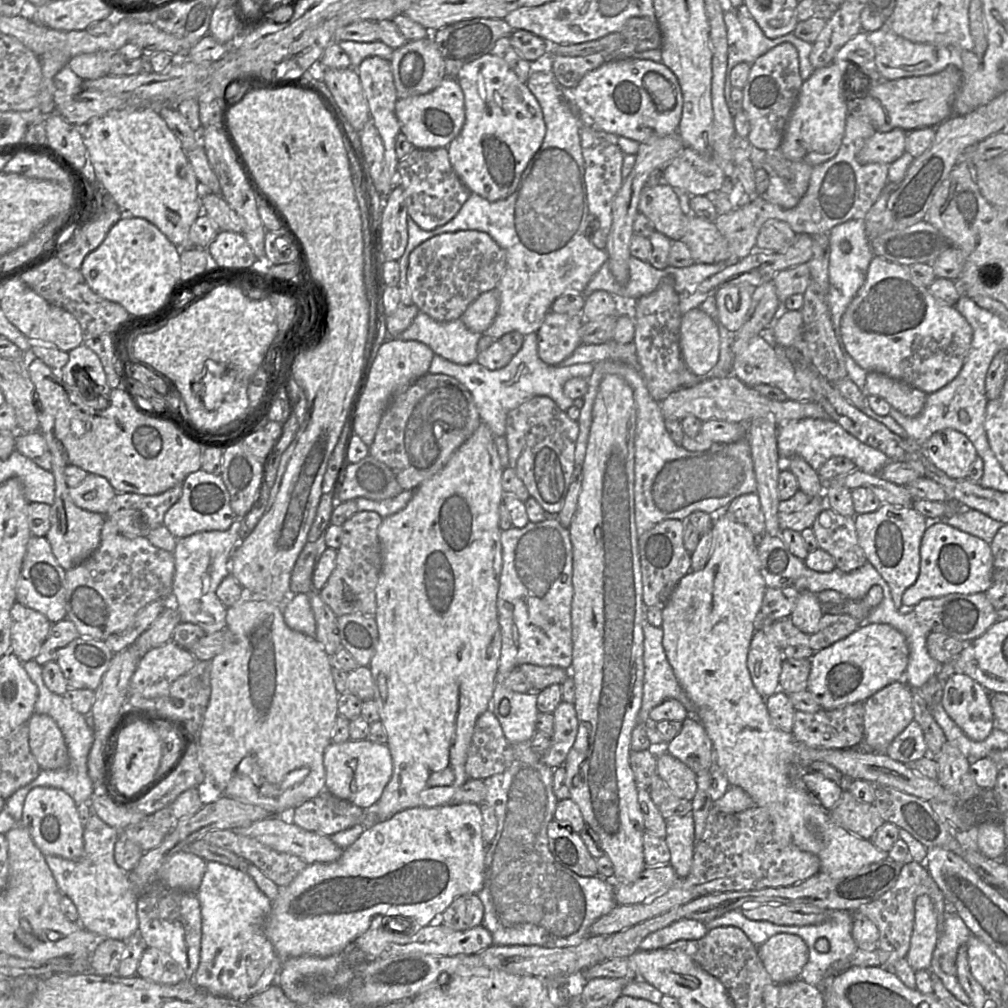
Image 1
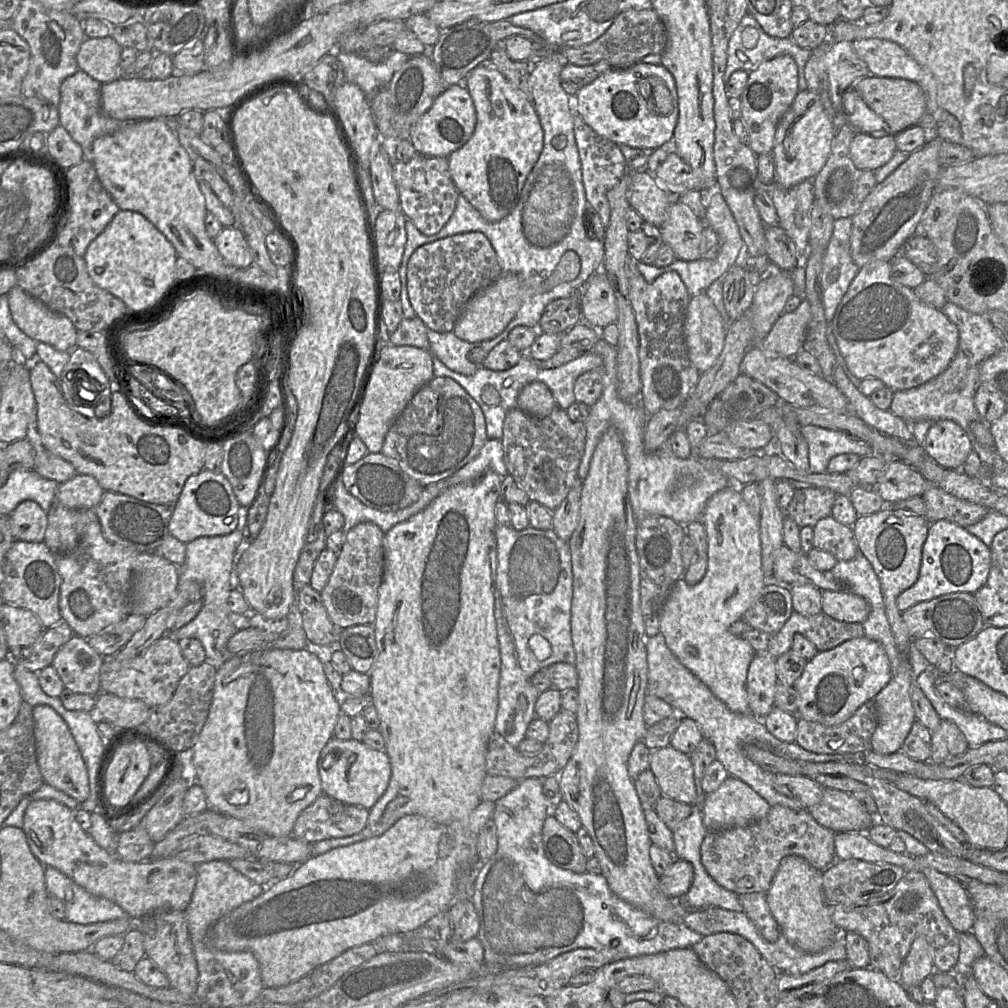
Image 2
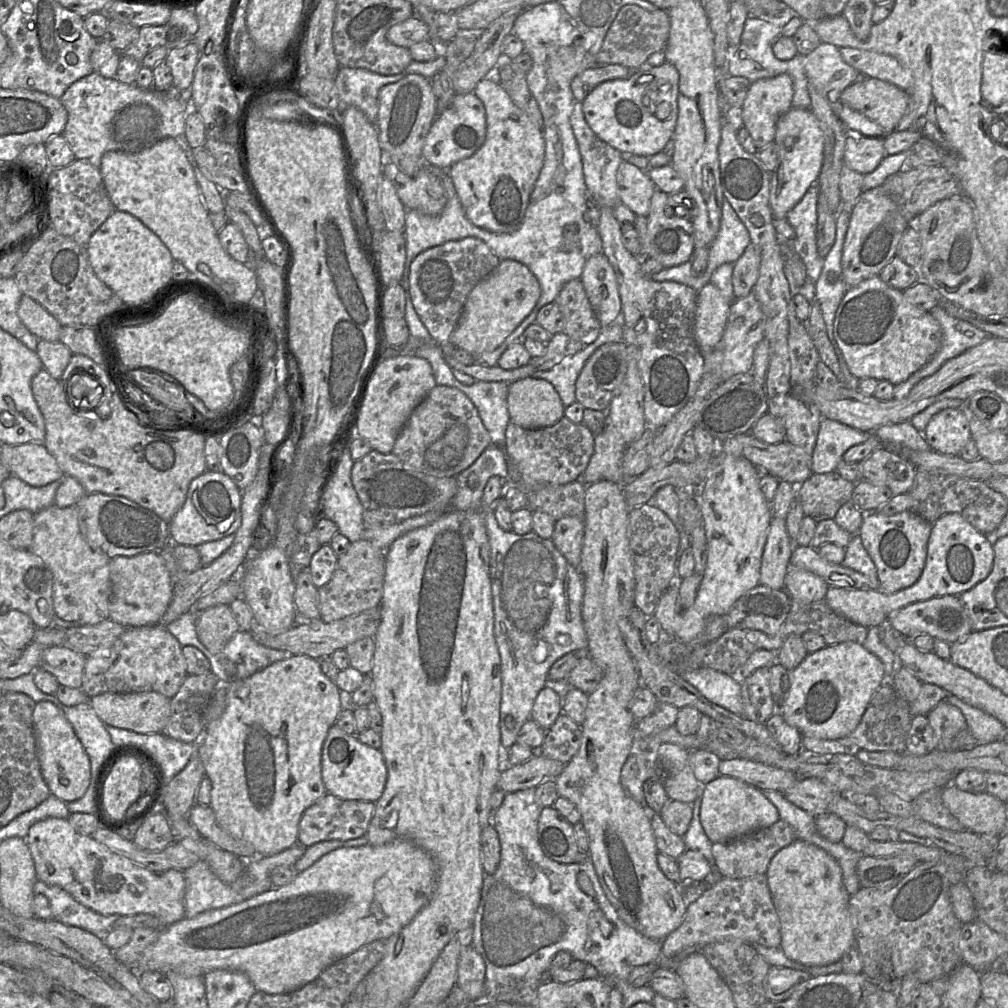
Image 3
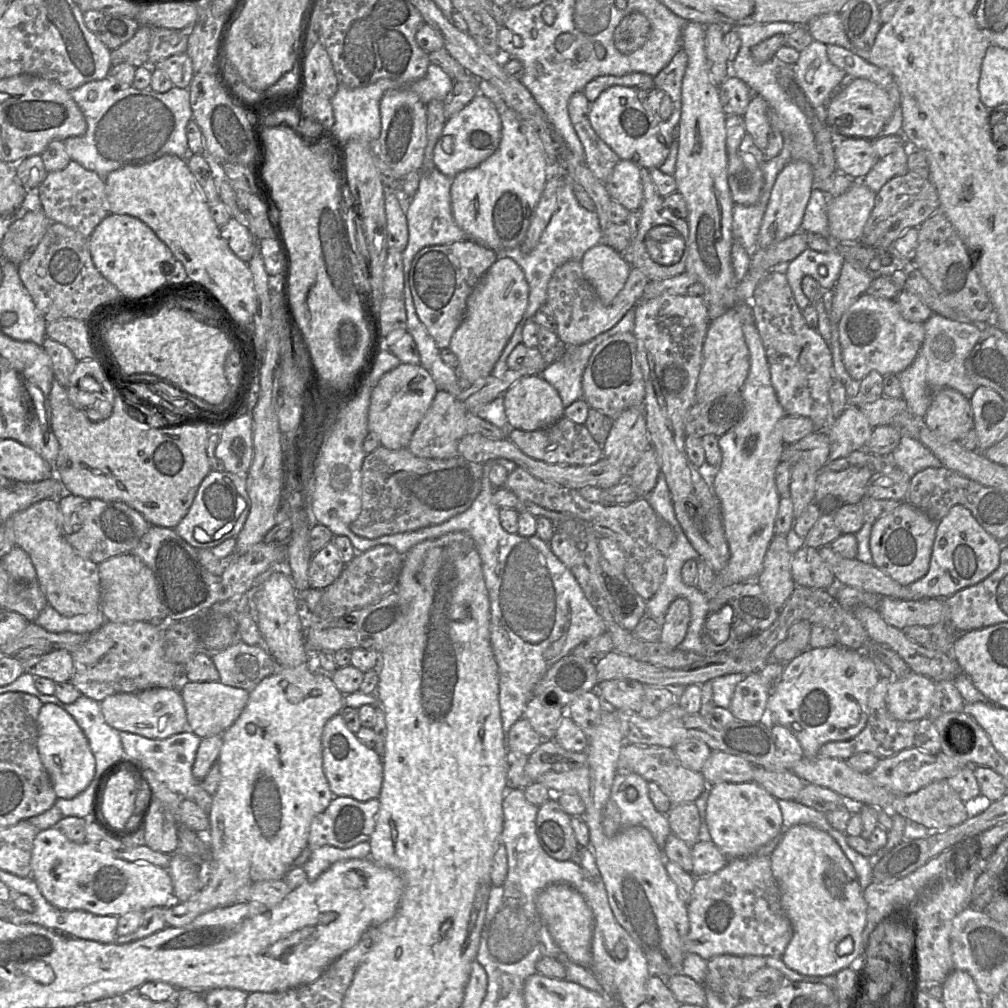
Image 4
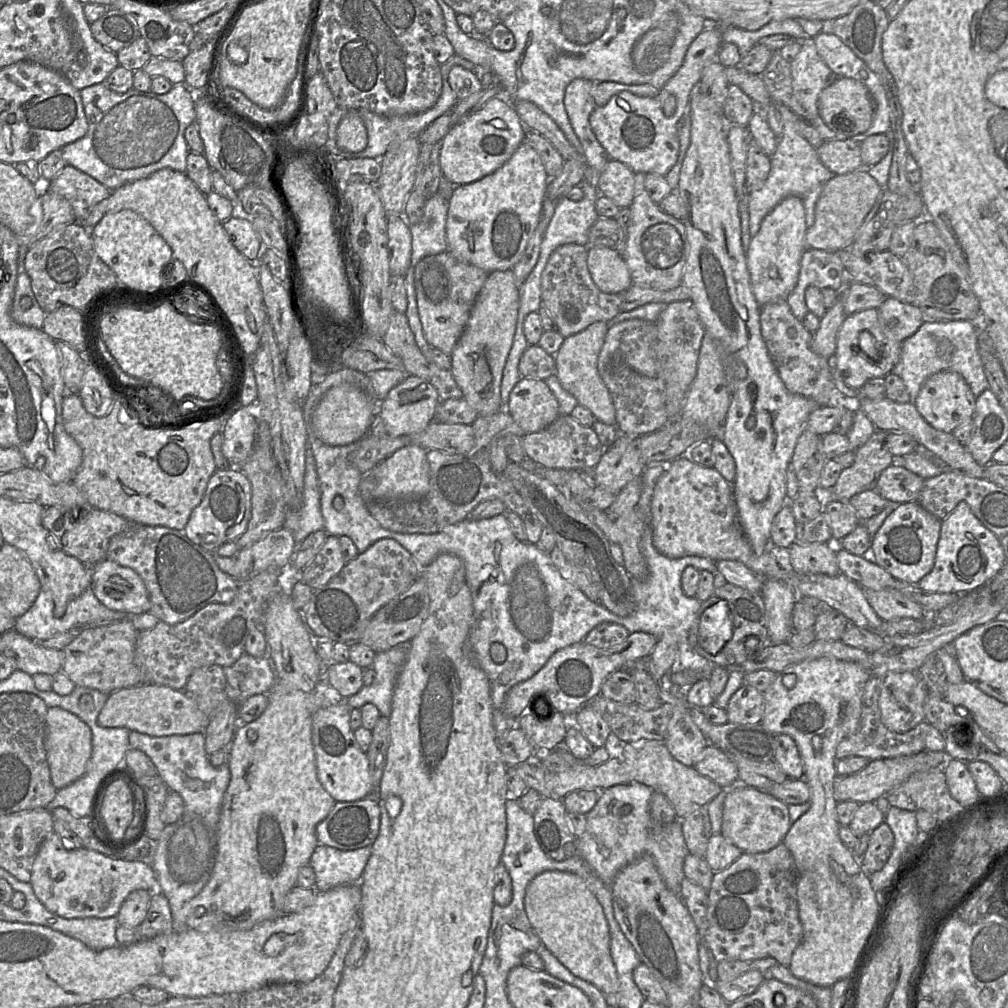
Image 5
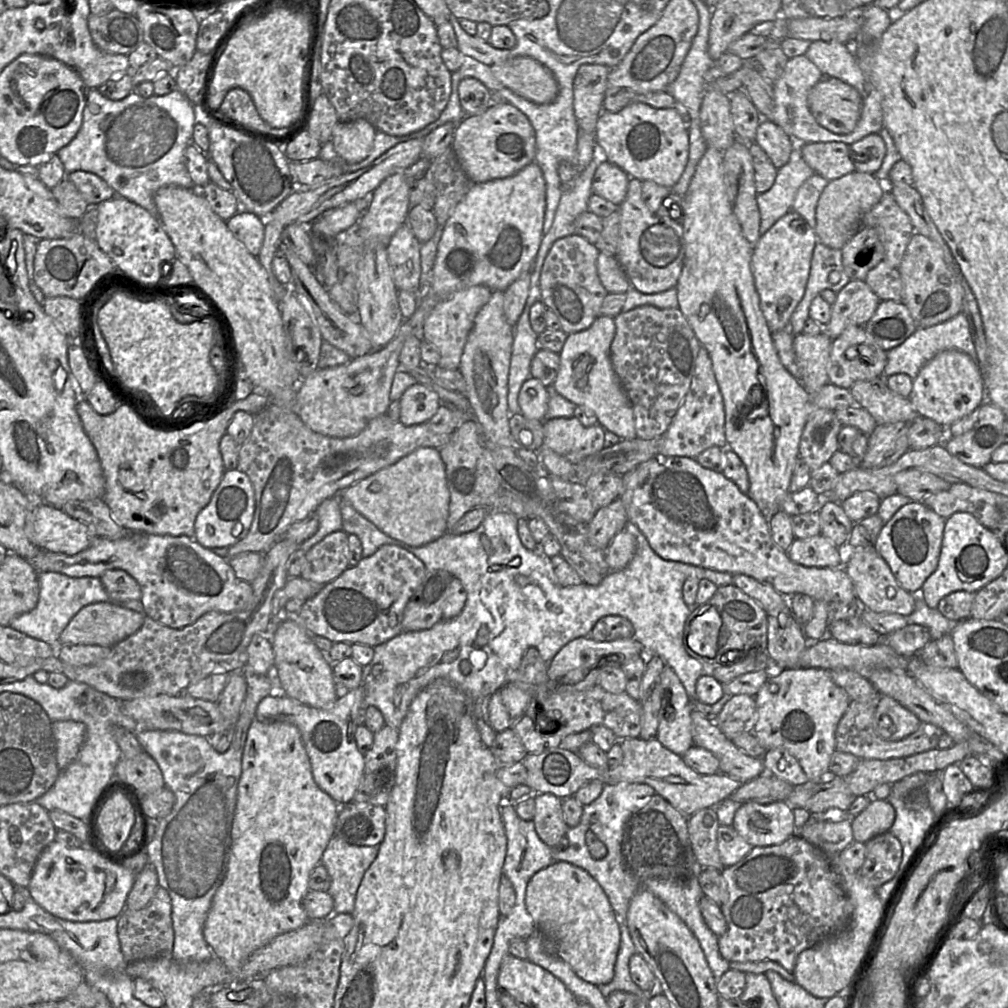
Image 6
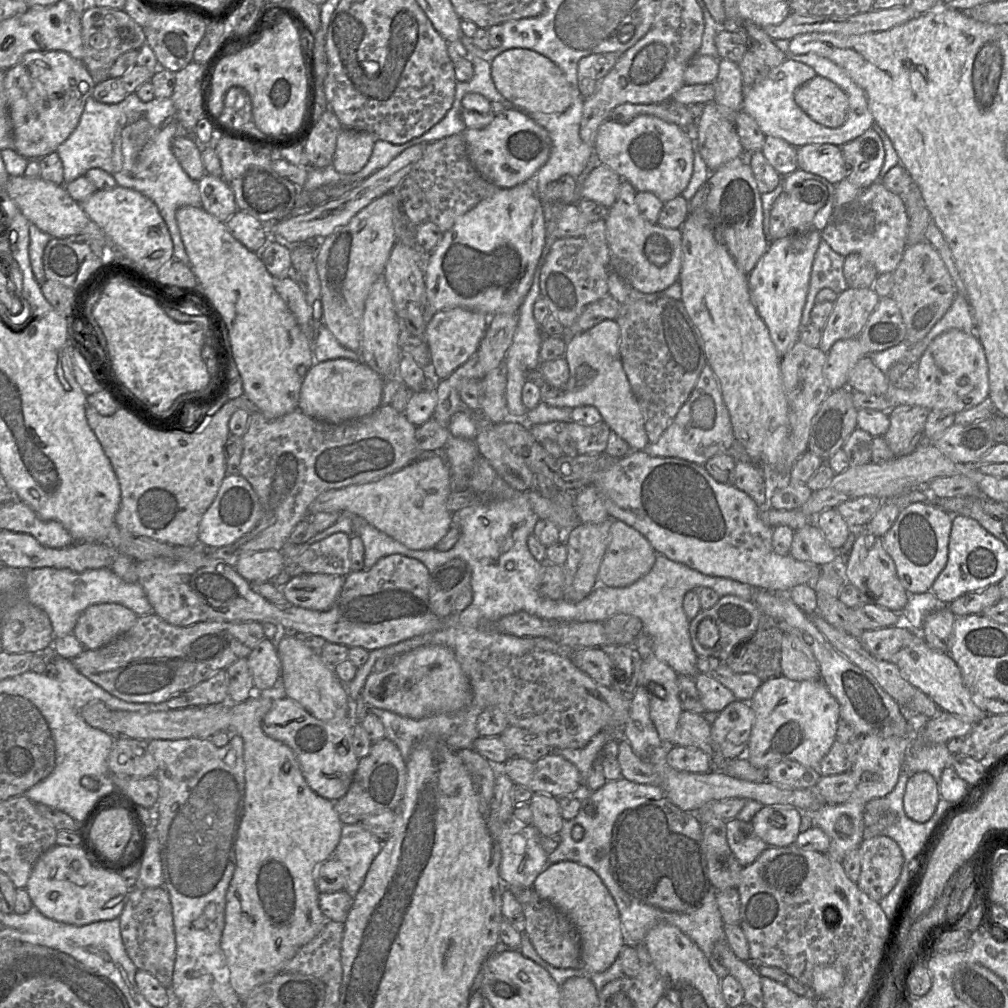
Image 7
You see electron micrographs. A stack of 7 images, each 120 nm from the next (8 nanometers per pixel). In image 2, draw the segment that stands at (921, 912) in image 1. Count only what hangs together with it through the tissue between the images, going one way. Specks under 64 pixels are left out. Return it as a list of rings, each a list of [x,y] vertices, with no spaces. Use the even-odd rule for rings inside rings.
[[[916,937],[904,959],[898,980],[904,987],[920,987],[922,981],[934,971],[931,947],[925,937]]]

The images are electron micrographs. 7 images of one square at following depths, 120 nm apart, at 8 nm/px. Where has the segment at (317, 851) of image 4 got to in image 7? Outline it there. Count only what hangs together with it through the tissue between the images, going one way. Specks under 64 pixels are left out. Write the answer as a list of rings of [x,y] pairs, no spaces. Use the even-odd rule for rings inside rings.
[[[363,824],[343,825],[340,842],[332,858],[345,866],[347,884],[344,891],[353,898],[381,848],[382,841]]]

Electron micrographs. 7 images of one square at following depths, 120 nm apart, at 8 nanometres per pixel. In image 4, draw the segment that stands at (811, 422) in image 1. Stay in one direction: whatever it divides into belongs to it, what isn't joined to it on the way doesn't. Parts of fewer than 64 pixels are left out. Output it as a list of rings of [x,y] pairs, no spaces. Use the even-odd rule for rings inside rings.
[[[849,404],[844,412],[832,420],[825,431],[830,441],[828,461],[847,458],[853,451],[863,449],[873,431],[859,406]]]

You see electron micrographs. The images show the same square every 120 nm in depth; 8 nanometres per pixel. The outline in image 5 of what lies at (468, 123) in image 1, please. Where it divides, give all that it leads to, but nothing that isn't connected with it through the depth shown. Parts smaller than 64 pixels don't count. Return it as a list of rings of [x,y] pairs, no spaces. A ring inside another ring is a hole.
[[[524,141],[495,172],[471,183],[455,185],[446,219],[447,251],[457,260],[474,265],[487,273],[512,269],[539,223],[549,179],[539,155]]]

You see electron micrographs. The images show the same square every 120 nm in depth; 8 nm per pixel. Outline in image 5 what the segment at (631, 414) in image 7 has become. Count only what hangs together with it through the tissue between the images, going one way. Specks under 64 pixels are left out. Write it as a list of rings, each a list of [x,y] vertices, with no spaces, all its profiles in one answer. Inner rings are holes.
[[[598,321],[577,334],[565,338],[555,354],[555,374],[561,386],[576,398],[578,404],[589,409],[596,420],[617,427],[615,408],[610,393],[597,369],[598,356],[608,330],[607,322]]]

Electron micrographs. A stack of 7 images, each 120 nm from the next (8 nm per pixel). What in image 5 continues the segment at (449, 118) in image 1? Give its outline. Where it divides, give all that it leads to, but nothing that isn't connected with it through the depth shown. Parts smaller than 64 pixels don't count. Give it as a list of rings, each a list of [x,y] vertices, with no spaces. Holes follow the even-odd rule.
[[[492,97],[476,112],[452,126],[442,139],[439,155],[442,175],[454,185],[461,185],[495,172],[525,141],[528,128],[510,101]]]

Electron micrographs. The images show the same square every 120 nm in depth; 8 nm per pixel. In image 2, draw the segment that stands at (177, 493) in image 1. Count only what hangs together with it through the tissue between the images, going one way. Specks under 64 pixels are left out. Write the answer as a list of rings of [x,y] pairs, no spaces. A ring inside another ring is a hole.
[[[105,491],[100,503],[94,508],[105,539],[137,552],[156,551],[164,538],[170,535],[168,524],[173,510],[174,504],[152,504],[111,491]]]

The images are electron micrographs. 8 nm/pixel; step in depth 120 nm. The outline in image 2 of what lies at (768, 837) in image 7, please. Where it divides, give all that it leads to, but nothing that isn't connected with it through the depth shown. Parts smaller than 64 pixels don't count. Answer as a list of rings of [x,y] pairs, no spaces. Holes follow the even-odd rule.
[[[728,776],[717,790],[706,794],[702,820],[708,831],[743,827],[764,817],[770,807],[744,781]]]

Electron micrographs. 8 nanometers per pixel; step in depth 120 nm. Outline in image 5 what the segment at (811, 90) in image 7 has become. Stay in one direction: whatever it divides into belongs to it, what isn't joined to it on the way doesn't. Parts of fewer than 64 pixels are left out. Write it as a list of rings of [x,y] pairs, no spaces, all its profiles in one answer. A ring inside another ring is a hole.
[[[832,74],[827,85],[818,97],[818,111],[826,126],[838,136],[851,138],[864,133],[871,125],[874,115],[874,103],[866,86],[852,78],[838,77]]]

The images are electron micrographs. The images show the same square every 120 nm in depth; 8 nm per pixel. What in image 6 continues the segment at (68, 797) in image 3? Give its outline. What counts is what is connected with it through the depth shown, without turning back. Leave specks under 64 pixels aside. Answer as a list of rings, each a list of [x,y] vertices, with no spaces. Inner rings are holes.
[[[66,720],[52,722],[51,728],[60,771],[76,759],[86,738],[86,725],[82,722]]]

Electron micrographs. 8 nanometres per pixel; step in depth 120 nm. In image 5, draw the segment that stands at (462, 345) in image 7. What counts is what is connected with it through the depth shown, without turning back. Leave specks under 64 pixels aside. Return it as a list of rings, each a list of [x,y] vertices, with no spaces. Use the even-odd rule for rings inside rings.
[[[448,251],[425,256],[418,262],[414,272],[417,307],[425,338],[431,347],[451,356],[488,274],[474,265],[457,260]]]

